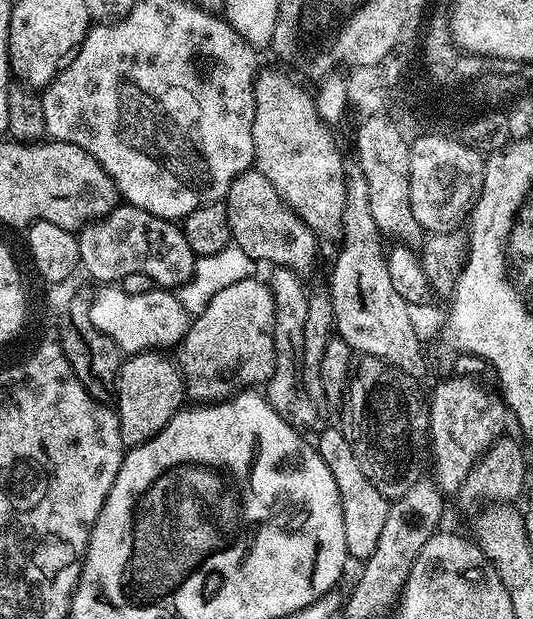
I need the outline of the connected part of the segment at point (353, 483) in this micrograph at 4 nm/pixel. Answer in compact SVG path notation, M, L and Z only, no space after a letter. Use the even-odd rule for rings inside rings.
M330 427L324 430L316 439L318 455L328 465L333 480L336 481L337 492L340 493L341 513L344 514L344 533L347 554L351 558L364 561L376 549L377 538L384 529L389 500L370 479L364 476L360 463L352 451L350 439L341 428Z

